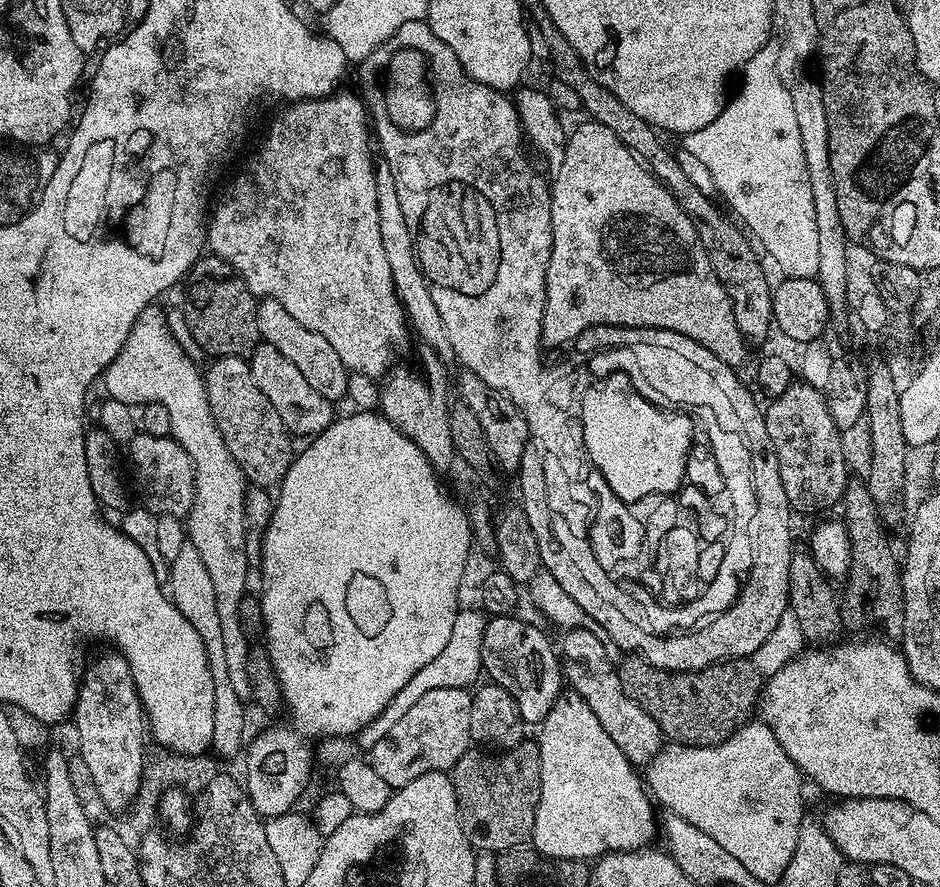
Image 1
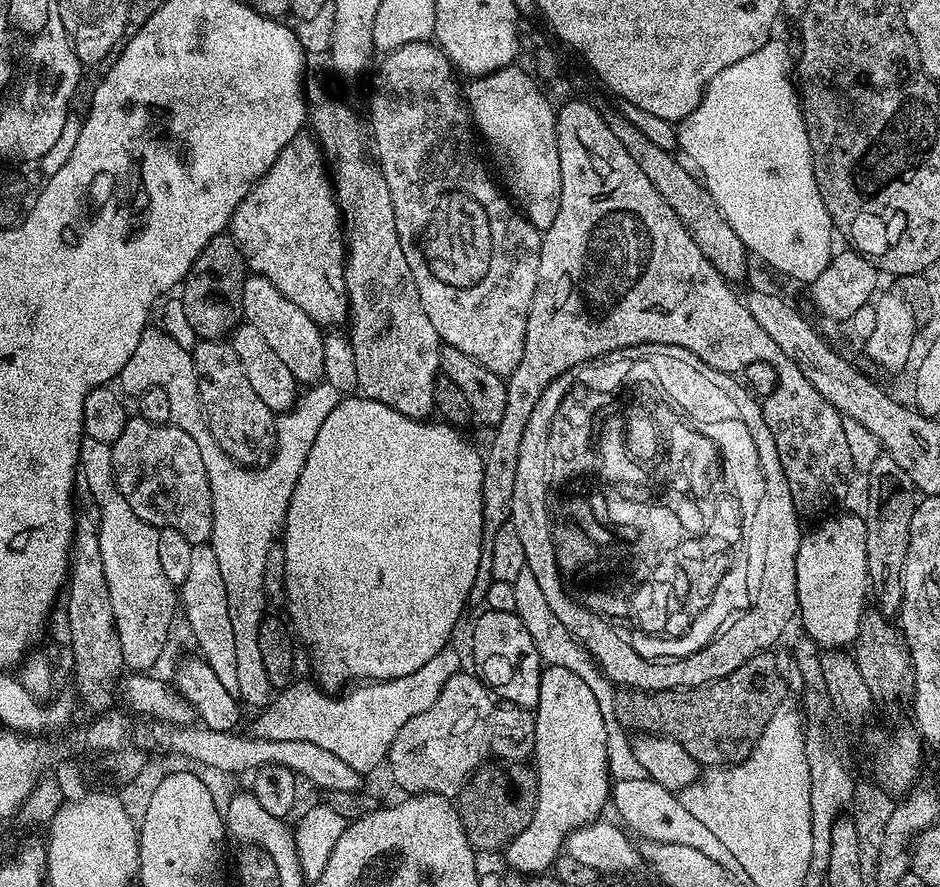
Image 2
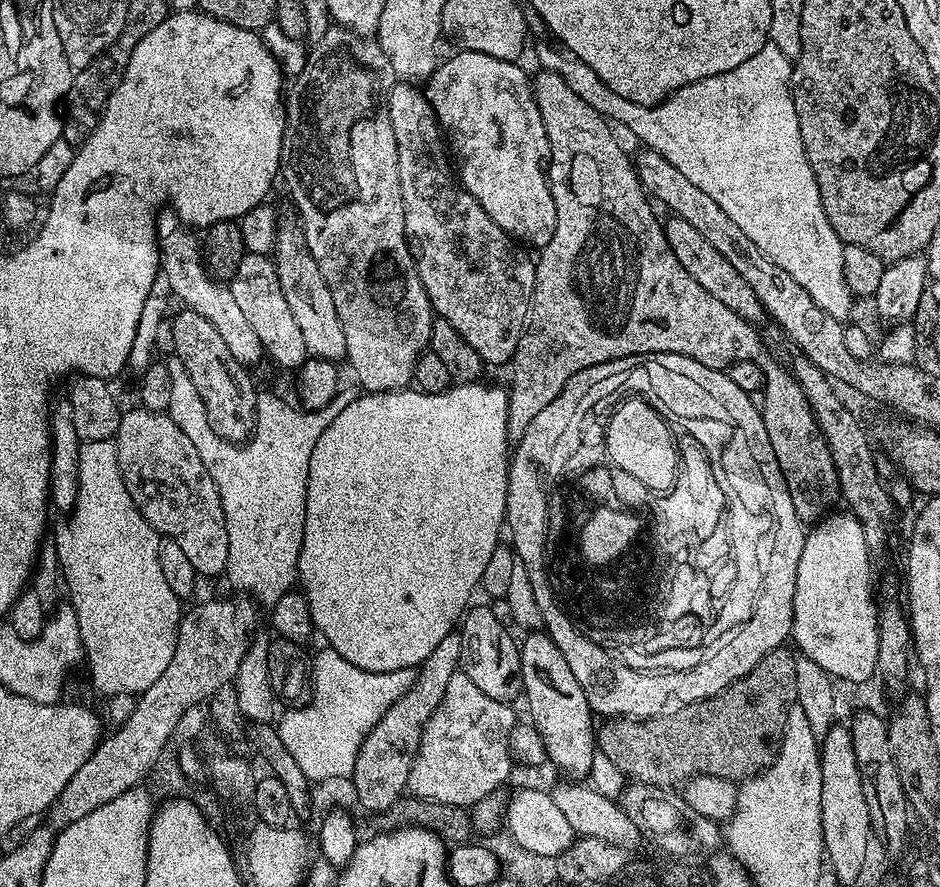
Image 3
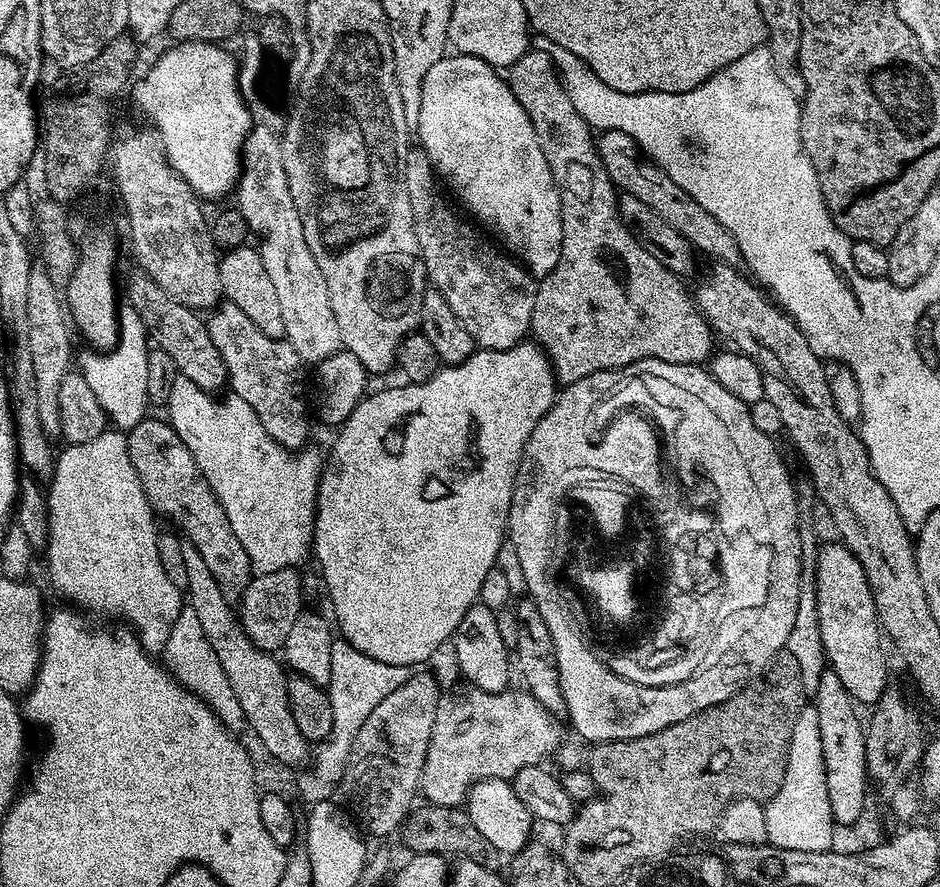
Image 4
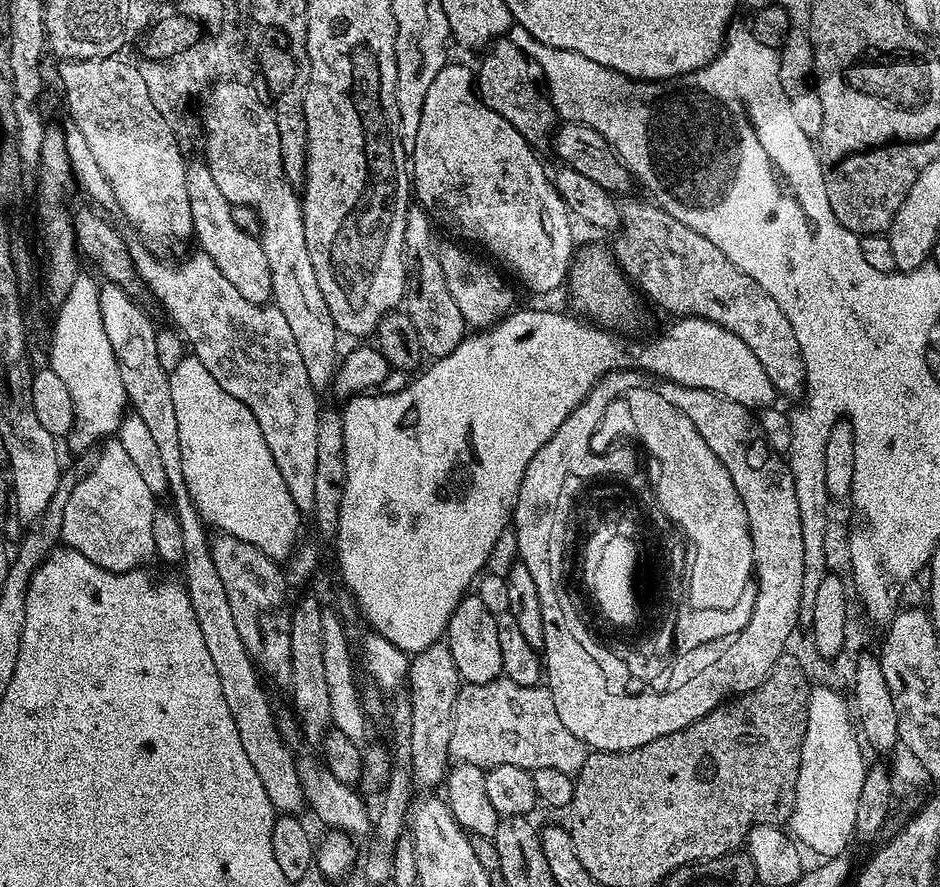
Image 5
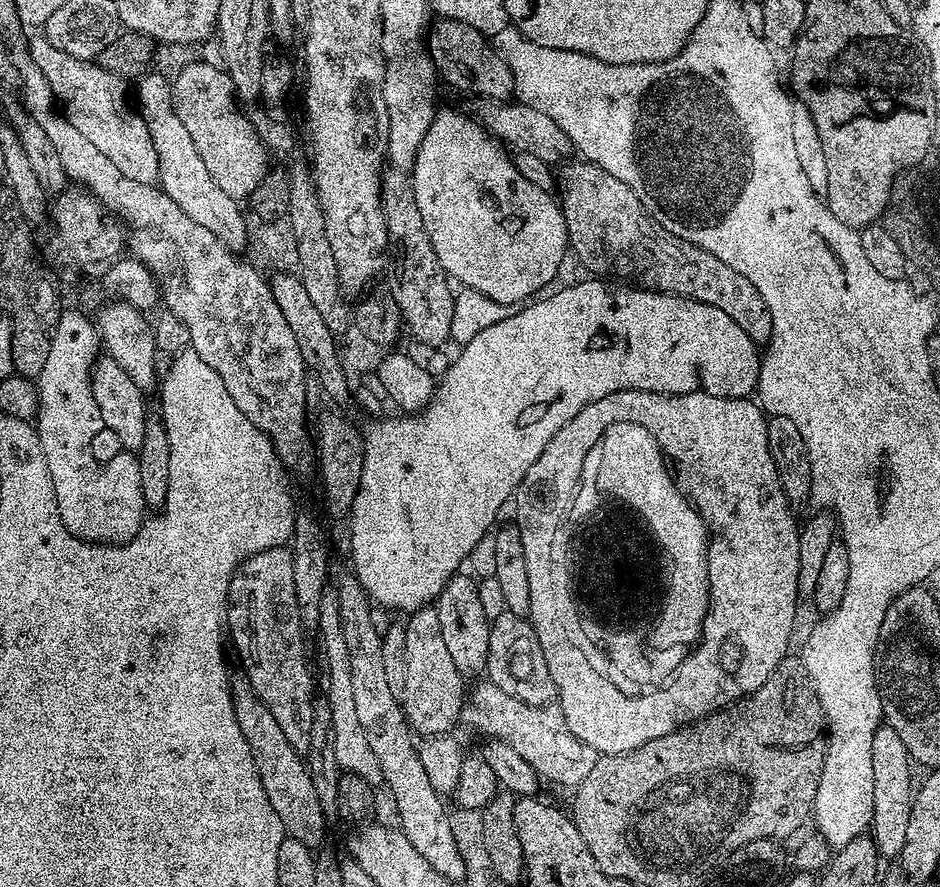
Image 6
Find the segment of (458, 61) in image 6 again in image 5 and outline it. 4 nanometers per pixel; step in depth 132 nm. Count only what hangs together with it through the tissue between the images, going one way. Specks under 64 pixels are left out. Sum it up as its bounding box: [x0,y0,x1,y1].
[478,38,558,146]

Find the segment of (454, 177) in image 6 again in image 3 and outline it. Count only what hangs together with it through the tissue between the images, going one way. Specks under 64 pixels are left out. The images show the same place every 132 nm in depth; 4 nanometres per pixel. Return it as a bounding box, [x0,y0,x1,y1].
[426,50,556,250]

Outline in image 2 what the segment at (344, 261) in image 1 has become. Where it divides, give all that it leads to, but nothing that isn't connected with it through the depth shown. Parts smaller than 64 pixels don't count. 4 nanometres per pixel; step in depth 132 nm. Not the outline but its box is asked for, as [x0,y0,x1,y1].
[230,134,349,326]

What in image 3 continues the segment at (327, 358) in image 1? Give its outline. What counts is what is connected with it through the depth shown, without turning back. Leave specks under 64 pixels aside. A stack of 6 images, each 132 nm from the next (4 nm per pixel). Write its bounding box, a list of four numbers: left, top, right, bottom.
[230,252,309,370]

